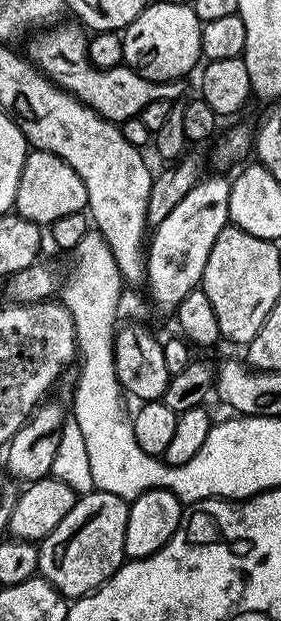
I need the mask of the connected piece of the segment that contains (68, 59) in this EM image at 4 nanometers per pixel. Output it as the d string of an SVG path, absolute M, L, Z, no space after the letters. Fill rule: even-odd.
M60 22L54 26L36 31L26 41L25 55L43 75L47 76L58 88L64 88L71 96L82 100L98 116L104 116L112 122L134 120L149 106L149 102L172 102L180 99L183 92L182 79L150 80L141 78L132 68L98 68L87 53L88 33L78 23Z

